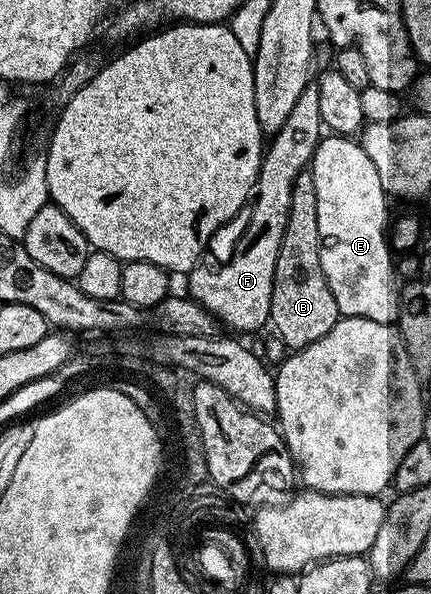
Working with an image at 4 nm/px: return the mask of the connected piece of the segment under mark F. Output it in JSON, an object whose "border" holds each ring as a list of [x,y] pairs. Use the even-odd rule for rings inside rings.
{"border":[[[299,105],[292,109],[292,113],[288,113],[288,121],[284,121],[279,131],[273,132],[271,139],[274,140],[271,143],[269,140],[265,148],[262,164],[254,182],[252,206],[249,208],[250,220],[247,221],[246,228],[243,229],[242,236],[239,237],[238,244],[230,255],[230,260],[220,264],[219,267],[199,265],[189,272],[189,298],[202,303],[204,309],[208,309],[208,313],[212,313],[223,328],[231,327],[234,331],[258,331],[270,322],[276,257],[280,253],[280,241],[284,241],[284,229],[288,225],[288,209],[292,209],[292,185],[296,185],[296,177],[300,177],[300,173],[311,166],[314,151],[320,142],[319,124],[315,122],[312,115],[310,120],[310,115],[304,108],[305,106]]]}

